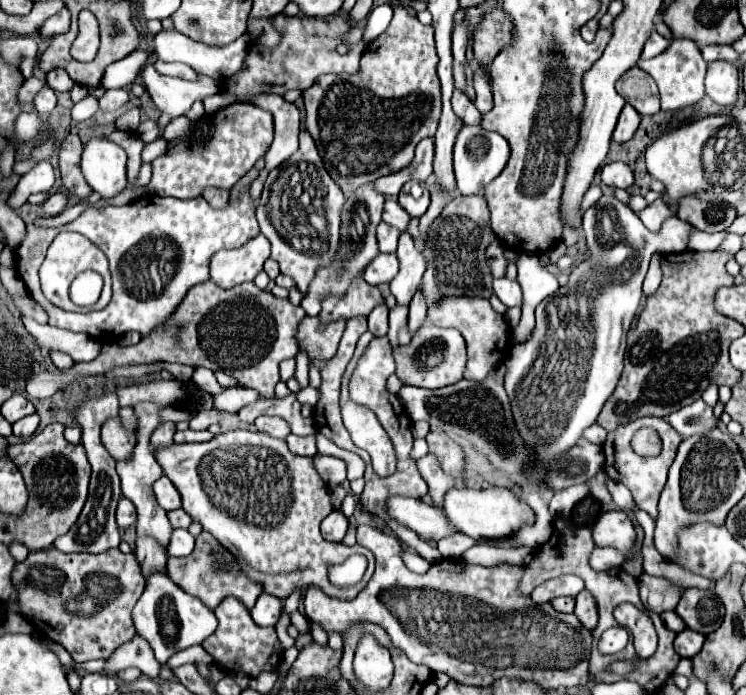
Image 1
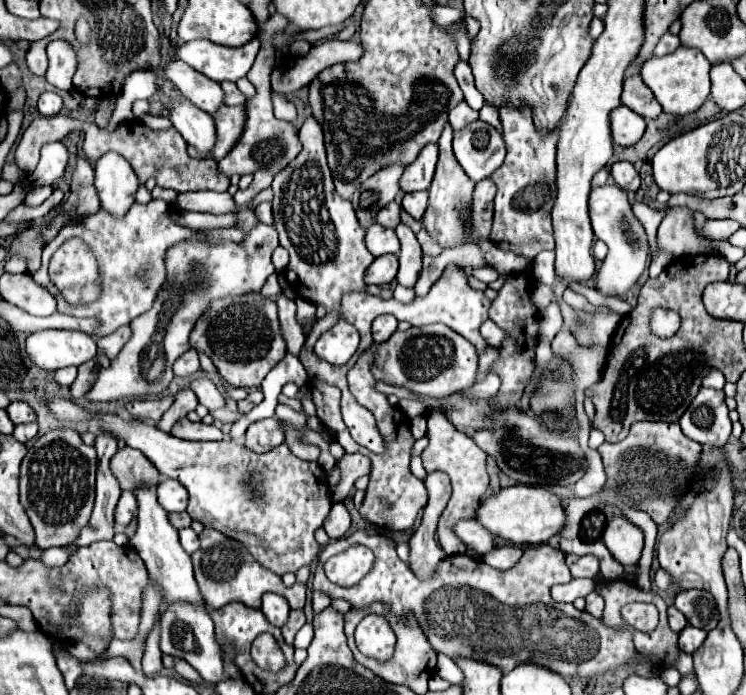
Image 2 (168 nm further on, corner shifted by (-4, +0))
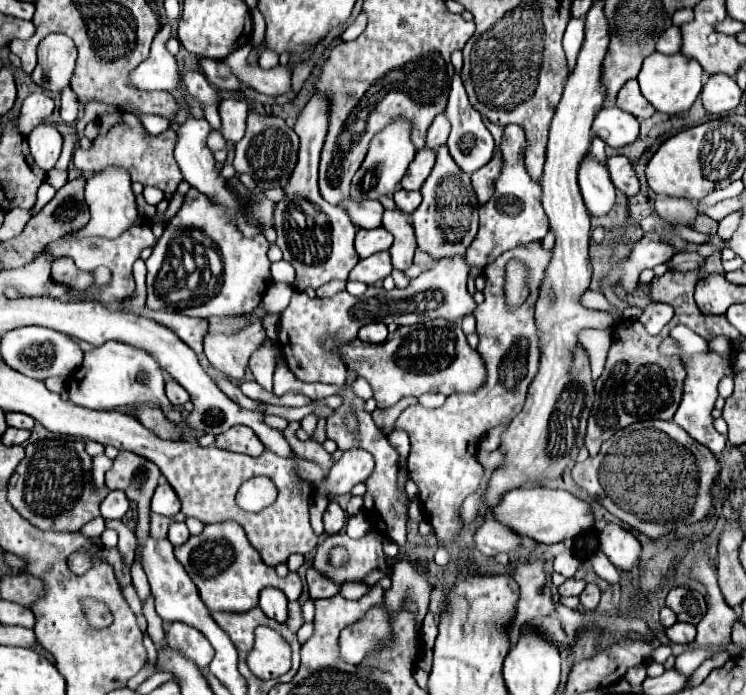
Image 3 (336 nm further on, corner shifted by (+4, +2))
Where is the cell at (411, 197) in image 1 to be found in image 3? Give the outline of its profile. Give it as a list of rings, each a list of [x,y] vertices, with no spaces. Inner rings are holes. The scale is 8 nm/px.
[[[397,189],[395,191],[395,203],[403,213],[413,213],[419,203],[421,203],[421,193],[419,191],[405,191],[405,189]]]

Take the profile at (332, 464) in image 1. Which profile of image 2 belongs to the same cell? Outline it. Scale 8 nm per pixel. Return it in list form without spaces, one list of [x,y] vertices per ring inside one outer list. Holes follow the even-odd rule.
[[[353,453],[353,455],[343,455],[343,459],[339,461],[339,469],[341,469],[341,481],[331,495],[333,503],[339,503],[351,495],[355,481],[363,475],[369,475],[371,463],[369,463],[369,457],[361,453]]]

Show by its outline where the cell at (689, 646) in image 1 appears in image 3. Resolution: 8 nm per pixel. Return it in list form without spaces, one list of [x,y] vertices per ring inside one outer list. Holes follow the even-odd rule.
[[[675,623],[671,625],[667,631],[667,637],[671,643],[679,643],[679,645],[687,645],[695,639],[695,625],[685,625],[685,623]]]

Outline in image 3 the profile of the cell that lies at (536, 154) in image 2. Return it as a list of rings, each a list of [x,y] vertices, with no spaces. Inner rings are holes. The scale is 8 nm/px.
[[[505,125],[503,139],[499,145],[499,153],[503,159],[501,175],[495,181],[493,197],[483,207],[479,207],[481,217],[479,233],[473,239],[469,253],[465,255],[469,265],[477,265],[483,269],[509,249],[527,245],[531,241],[543,241],[543,237],[549,231],[549,223],[545,221],[545,213],[541,209],[541,185],[527,173],[523,163],[523,151],[525,151],[523,129],[519,125]]]

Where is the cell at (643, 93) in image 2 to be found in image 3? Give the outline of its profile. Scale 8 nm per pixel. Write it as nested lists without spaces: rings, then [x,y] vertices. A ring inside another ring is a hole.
[[[635,79],[627,81],[621,87],[621,91],[617,95],[617,107],[631,113],[631,115],[635,115],[639,121],[647,119],[647,117],[651,117],[655,113],[655,107],[641,95],[639,85],[637,85]]]

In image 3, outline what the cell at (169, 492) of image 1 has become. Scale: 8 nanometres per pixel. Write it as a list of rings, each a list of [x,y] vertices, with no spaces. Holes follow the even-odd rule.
[[[159,483],[159,487],[155,489],[155,495],[151,499],[151,511],[157,515],[165,515],[165,517],[173,517],[177,515],[181,509],[179,497],[173,491],[173,487],[169,483]]]

